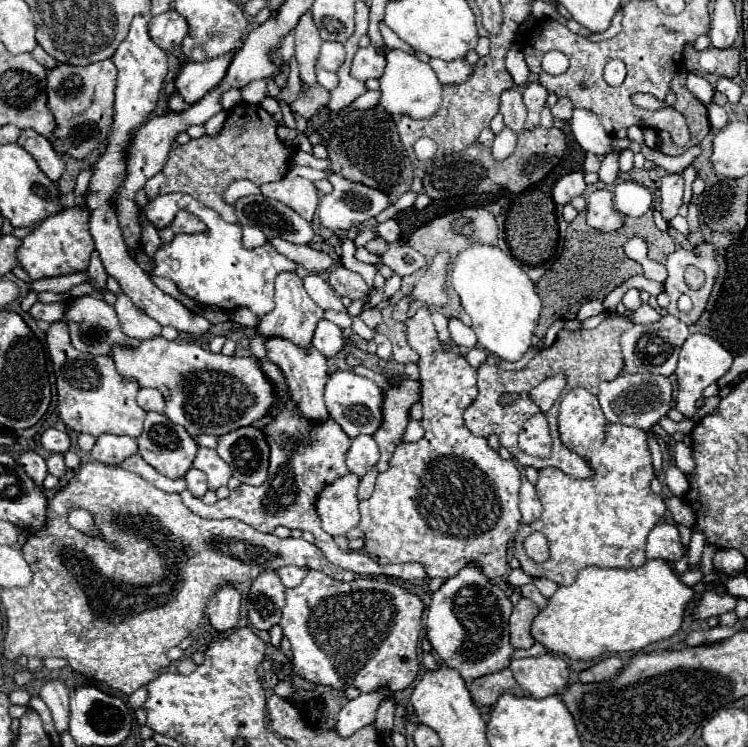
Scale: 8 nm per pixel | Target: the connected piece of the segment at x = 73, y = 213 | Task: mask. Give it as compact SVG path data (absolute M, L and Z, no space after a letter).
M65 208L63 212L45 218L33 232L29 232L17 248L17 262L31 280L51 278L59 274L83 272L89 266L89 210Z

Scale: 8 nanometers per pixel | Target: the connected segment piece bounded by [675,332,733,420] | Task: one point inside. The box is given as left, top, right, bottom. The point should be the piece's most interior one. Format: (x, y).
(703, 360)

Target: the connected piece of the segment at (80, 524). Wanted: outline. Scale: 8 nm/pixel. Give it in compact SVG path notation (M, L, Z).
M75 508L75 510L69 512L69 524L73 528L89 534L89 536L99 536L97 526L93 524L93 516L87 510L83 510L83 508Z

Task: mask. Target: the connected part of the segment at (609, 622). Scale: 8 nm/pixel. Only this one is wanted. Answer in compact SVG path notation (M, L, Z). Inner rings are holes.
M647 560L641 568L597 568L589 566L579 572L571 586L559 586L549 604L531 624L531 636L547 650L565 654L571 660L593 660L601 654L643 650L645 646L673 636L681 622L693 590L685 586L665 560Z

